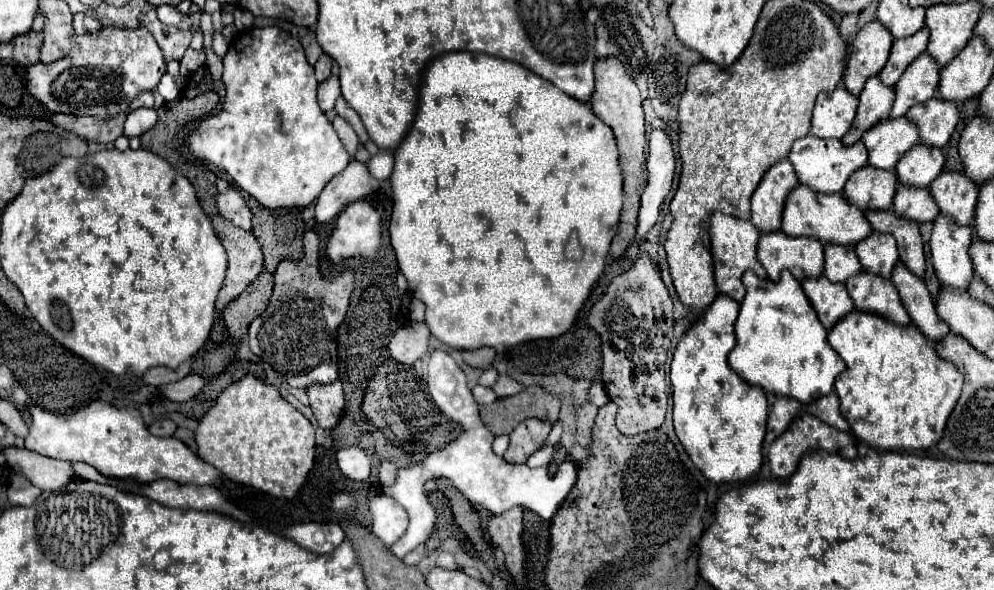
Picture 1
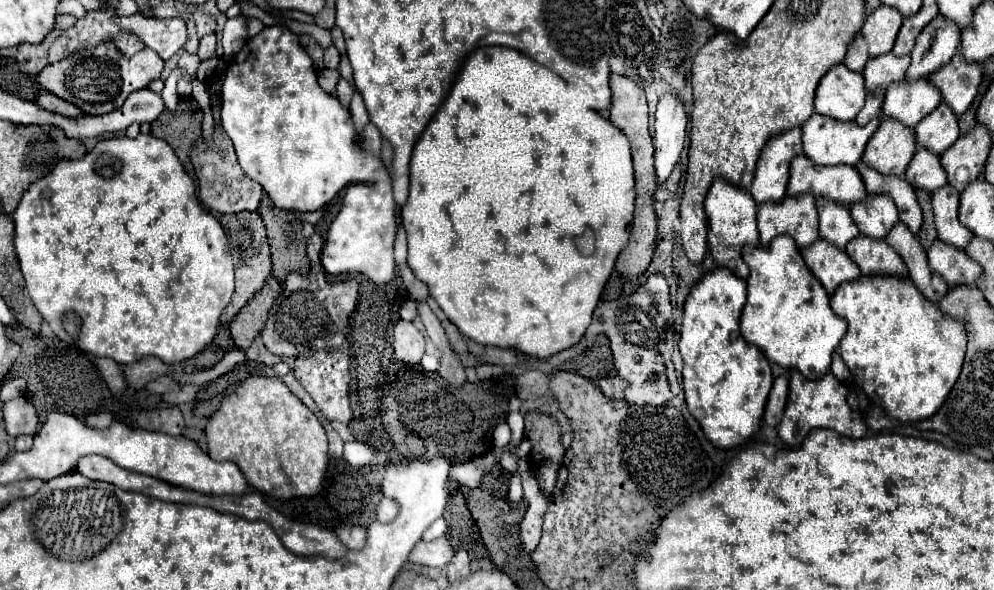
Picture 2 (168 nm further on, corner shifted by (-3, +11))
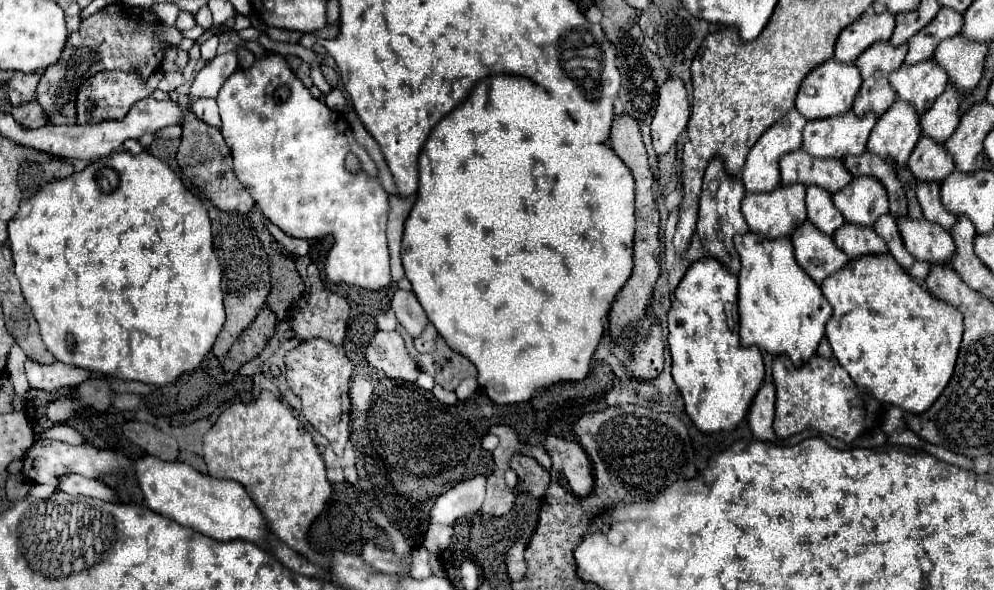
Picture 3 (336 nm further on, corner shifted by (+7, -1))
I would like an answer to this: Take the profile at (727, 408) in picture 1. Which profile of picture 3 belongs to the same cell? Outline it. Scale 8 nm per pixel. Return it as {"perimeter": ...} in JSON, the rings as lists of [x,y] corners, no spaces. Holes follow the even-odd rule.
{"perimeter":[[[713,259],[695,261],[675,289],[669,309],[671,373],[685,401],[687,415],[705,431],[735,429],[763,383],[763,357],[755,345],[741,345],[737,315],[737,275]]]}

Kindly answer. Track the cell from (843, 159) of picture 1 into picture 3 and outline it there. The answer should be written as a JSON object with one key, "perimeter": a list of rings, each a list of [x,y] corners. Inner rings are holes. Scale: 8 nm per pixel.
{"perimeter":[[[851,109],[839,117],[807,121],[803,131],[803,149],[813,157],[843,159],[845,155],[861,155],[877,119],[877,113],[857,117]]]}

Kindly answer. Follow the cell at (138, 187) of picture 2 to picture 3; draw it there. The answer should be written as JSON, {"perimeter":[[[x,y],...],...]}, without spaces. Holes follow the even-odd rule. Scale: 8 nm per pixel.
{"perimeter":[[[115,153],[109,161],[105,157],[87,165],[81,173],[73,173],[67,179],[47,183],[39,193],[31,199],[21,201],[17,215],[9,223],[9,243],[15,261],[15,273],[21,283],[21,291],[33,309],[33,315],[39,323],[41,337],[47,349],[55,355],[57,361],[75,365],[87,371],[101,371],[105,375],[113,375],[119,379],[141,381],[147,385],[167,385],[177,381],[183,373],[195,371],[205,355],[211,351],[217,335],[225,323],[223,309],[223,291],[221,291],[221,265],[213,251],[213,235],[211,221],[207,209],[201,199],[193,195],[183,181],[175,175],[175,171],[149,153],[131,155],[131,153]]]}

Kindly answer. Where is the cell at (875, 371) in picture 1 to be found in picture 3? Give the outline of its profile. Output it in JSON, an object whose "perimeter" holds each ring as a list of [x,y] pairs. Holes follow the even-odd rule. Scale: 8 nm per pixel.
{"perimeter":[[[871,253],[857,257],[843,269],[825,277],[821,291],[833,307],[833,315],[827,321],[827,339],[833,347],[833,355],[861,391],[873,393],[875,399],[893,403],[905,411],[921,413],[921,409],[933,405],[937,393],[945,389],[953,375],[963,335],[963,315],[953,305],[929,293],[925,285],[913,279],[889,255],[891,253]]]}

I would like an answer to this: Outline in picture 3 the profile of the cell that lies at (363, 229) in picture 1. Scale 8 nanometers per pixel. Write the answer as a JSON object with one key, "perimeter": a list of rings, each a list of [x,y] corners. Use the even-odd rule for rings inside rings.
{"perimeter":[[[269,55],[257,61],[251,69],[231,75],[217,95],[223,137],[233,155],[235,175],[241,185],[255,199],[263,215],[277,225],[285,235],[295,239],[323,239],[333,235],[335,243],[325,261],[327,279],[333,283],[357,285],[363,289],[381,289],[391,283],[389,273],[389,251],[385,239],[385,225],[389,213],[389,195],[379,183],[379,171],[369,153],[353,139],[349,121],[343,113],[331,111],[325,103],[315,99],[309,89],[293,77],[289,65],[281,55]],[[347,153],[357,155],[361,163],[361,173],[353,175],[345,169]]]}

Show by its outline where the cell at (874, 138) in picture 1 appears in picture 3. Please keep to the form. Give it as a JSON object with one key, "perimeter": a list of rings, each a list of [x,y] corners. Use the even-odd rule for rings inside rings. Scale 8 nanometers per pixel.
{"perimeter":[[[931,57],[915,65],[903,63],[889,75],[889,81],[899,99],[913,103],[919,113],[925,113],[933,105],[933,101],[945,91],[949,75]]]}

